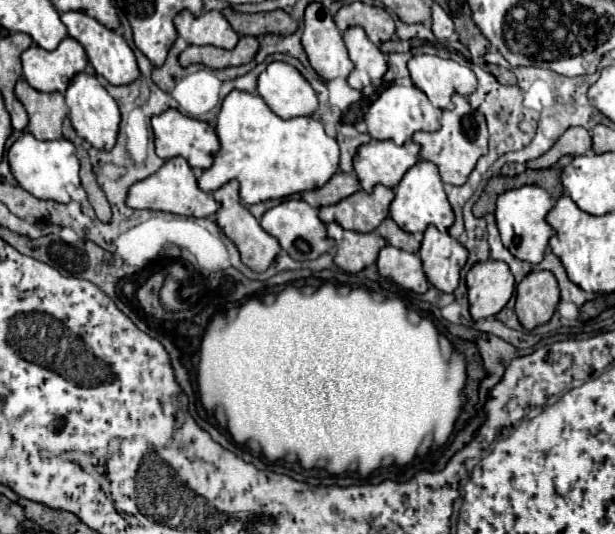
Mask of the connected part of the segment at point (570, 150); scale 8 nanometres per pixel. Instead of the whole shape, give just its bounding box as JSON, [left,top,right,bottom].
[527,128,591,168]

